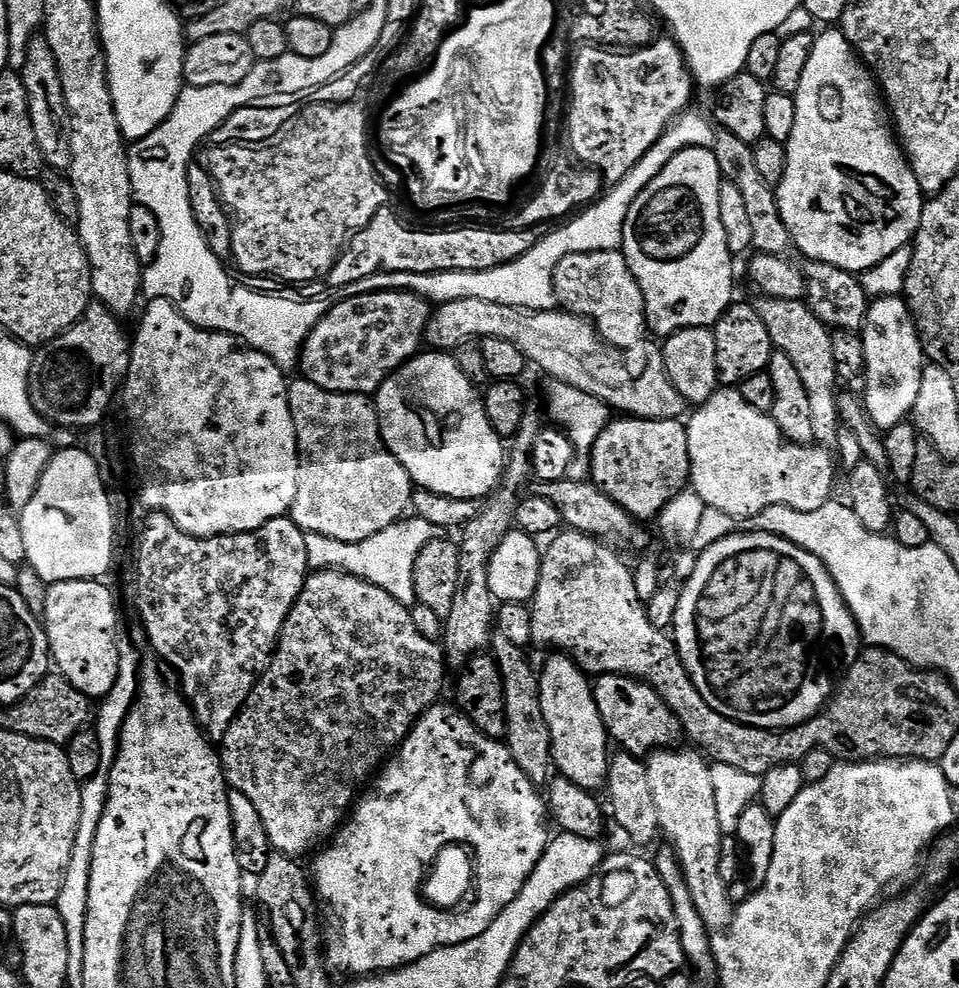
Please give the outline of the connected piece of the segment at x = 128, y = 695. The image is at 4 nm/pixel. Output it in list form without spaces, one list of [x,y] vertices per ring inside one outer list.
[[[121,643],[119,647],[118,678],[110,690],[110,694],[106,694],[99,701],[98,711],[94,716],[94,731],[102,746],[102,768],[98,770],[98,774],[94,778],[83,781],[80,790],[82,794],[82,818],[78,822],[78,838],[74,838],[74,854],[70,858],[66,878],[62,882],[62,890],[55,903],[58,914],[62,914],[62,922],[66,925],[66,946],[72,966],[80,966],[84,963],[86,914],[88,913],[88,899],[90,898],[90,866],[92,865],[94,834],[98,834],[98,822],[104,813],[104,804],[108,801],[108,773],[116,760],[116,745],[120,742],[120,727],[123,726],[128,711],[136,702],[138,677],[142,667],[141,657],[136,657],[136,652],[130,645]]]

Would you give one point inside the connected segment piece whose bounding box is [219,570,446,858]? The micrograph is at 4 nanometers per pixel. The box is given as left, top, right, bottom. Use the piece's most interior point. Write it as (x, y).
(350, 676)

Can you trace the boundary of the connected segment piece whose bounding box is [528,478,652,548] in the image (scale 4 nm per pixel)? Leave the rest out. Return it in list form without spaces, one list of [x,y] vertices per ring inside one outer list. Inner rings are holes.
[[[575,479],[559,480],[558,482],[542,483],[533,481],[528,488],[529,495],[544,498],[558,507],[561,521],[571,530],[586,533],[615,548],[646,548],[652,538],[639,521],[633,519],[628,512],[622,510],[616,502],[597,488],[591,481],[574,482]]]

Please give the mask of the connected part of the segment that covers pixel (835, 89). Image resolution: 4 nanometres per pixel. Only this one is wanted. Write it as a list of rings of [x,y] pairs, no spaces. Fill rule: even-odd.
[[[824,30],[821,32],[824,33],[819,33],[816,36],[814,50],[810,50],[810,62],[806,62],[802,82],[794,94],[798,118],[794,118],[794,134],[790,134],[786,145],[788,149],[786,174],[774,191],[778,210],[782,214],[782,222],[790,234],[795,251],[798,250],[802,255],[808,256],[804,258],[809,261],[817,260],[853,274],[863,274],[866,270],[878,266],[878,262],[882,262],[882,258],[890,258],[890,254],[894,254],[894,250],[909,247],[910,241],[915,237],[917,230],[920,229],[920,219],[924,213],[926,197],[918,186],[918,178],[914,178],[912,165],[908,163],[908,157],[901,141],[890,123],[890,112],[885,101],[880,97],[882,89],[876,77],[872,75],[868,65],[854,51],[852,43],[844,36],[843,31]]]

